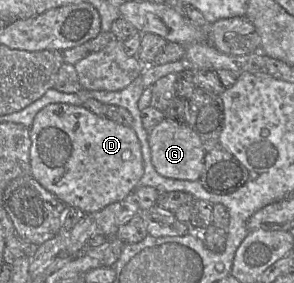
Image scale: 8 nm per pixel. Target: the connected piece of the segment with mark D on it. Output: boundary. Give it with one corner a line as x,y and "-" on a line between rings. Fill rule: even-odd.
53,103
36,114
29,130
32,176
67,206
91,214
123,200
139,186
144,162
132,127
98,116
83,105

